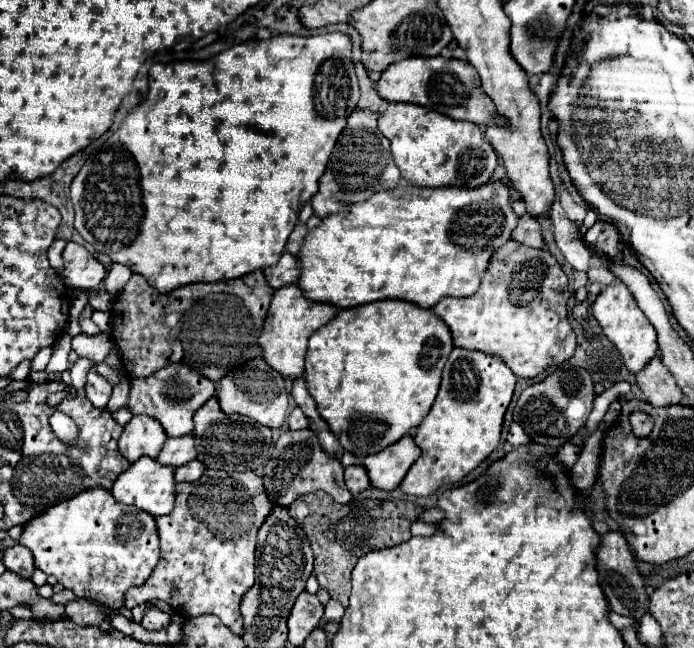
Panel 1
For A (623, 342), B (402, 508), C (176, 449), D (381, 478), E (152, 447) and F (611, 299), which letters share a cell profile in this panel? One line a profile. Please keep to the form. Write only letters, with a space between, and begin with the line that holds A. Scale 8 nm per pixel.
A F
B
C
D
E

